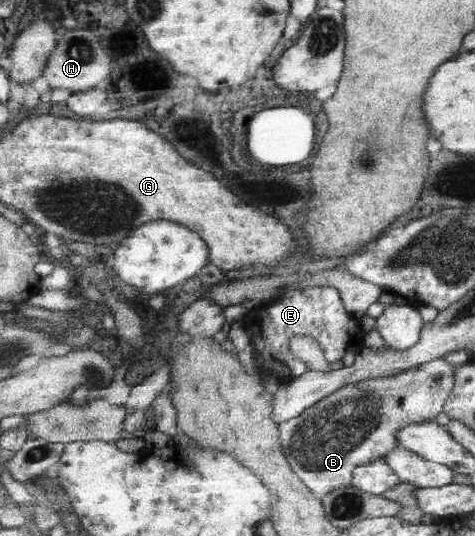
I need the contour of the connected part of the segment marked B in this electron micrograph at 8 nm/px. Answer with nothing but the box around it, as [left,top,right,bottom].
[279,358,456,497]

